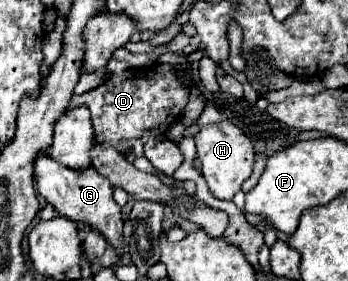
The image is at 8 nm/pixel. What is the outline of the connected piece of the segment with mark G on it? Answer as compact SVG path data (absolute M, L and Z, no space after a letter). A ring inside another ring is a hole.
M38 153L34 161L34 177L38 185L38 193L54 205L54 209L62 215L68 217L70 221L84 221L106 237L110 245L114 245L116 253L122 255L122 215L120 207L112 199L112 187L106 177L102 177L94 167L86 169L70 169L58 163L52 155L48 153Z

